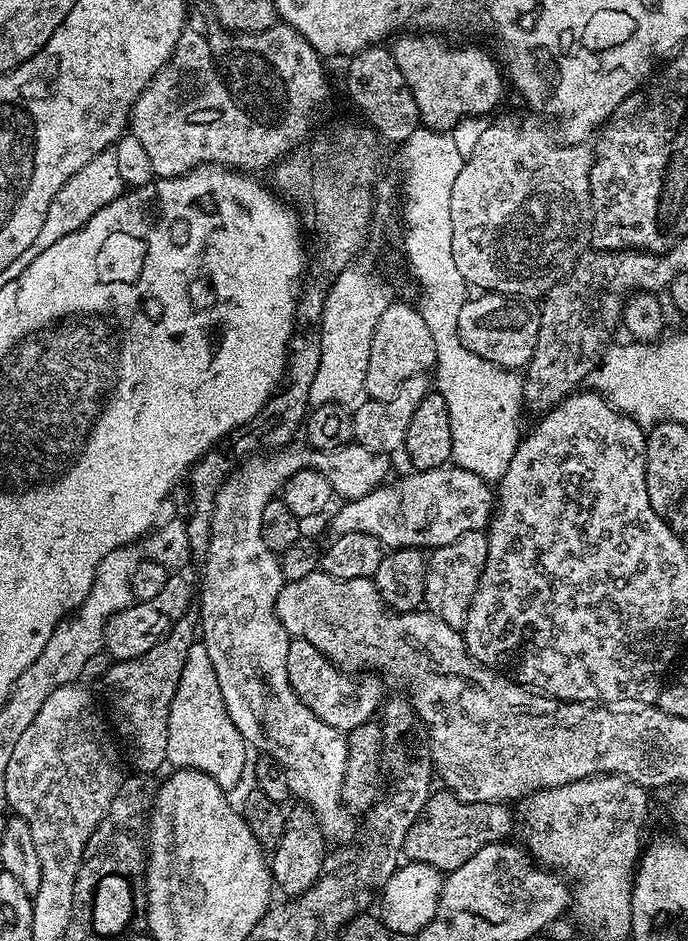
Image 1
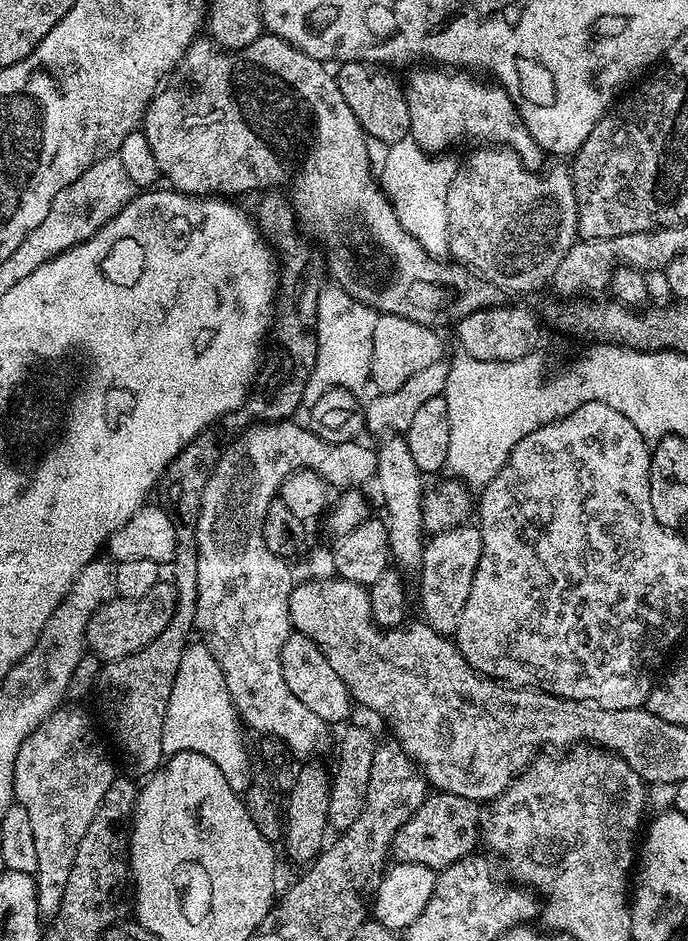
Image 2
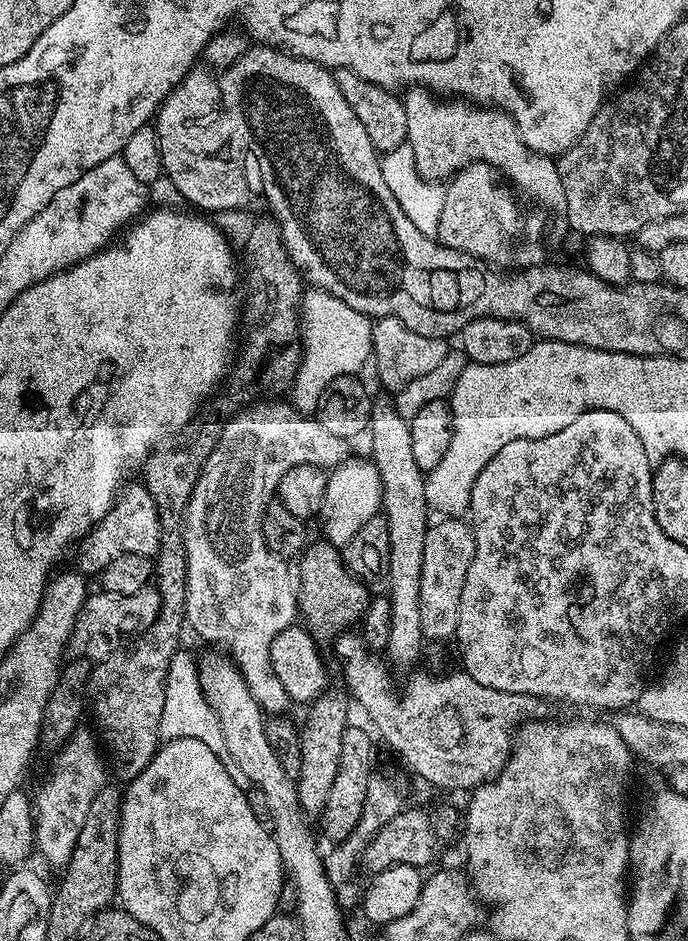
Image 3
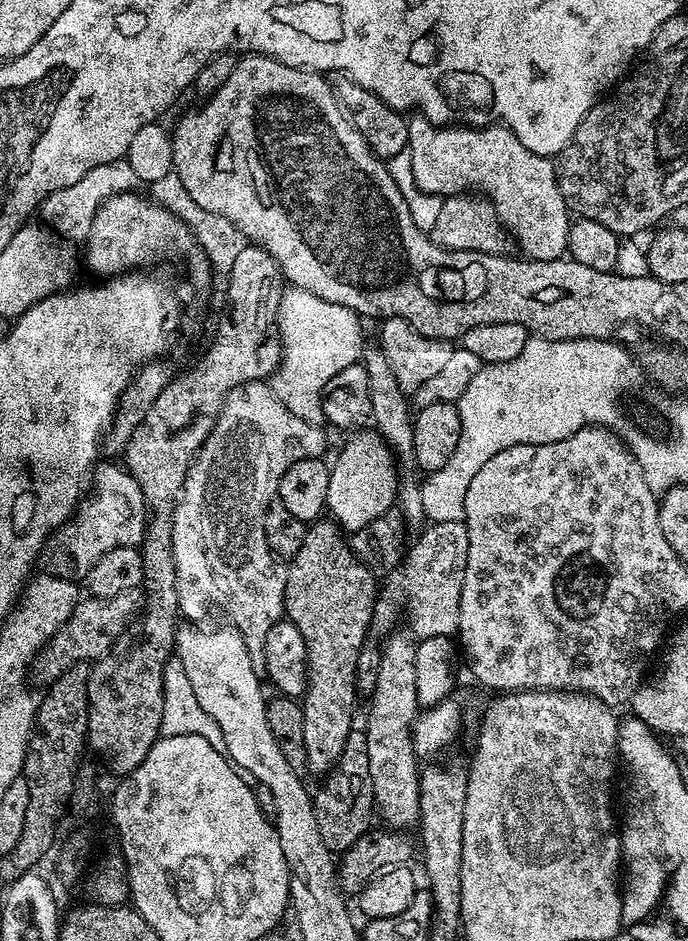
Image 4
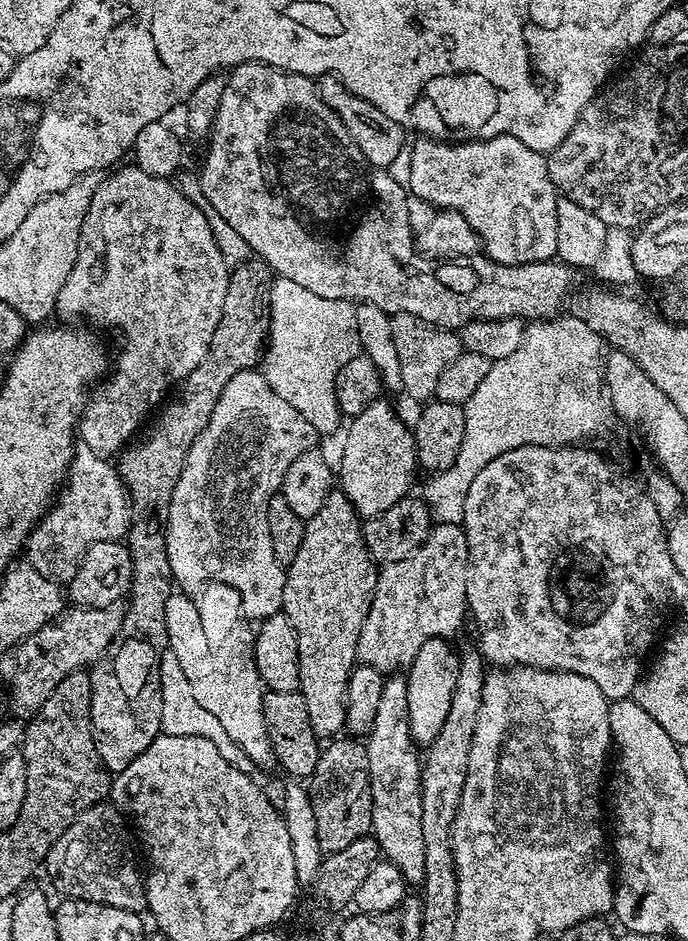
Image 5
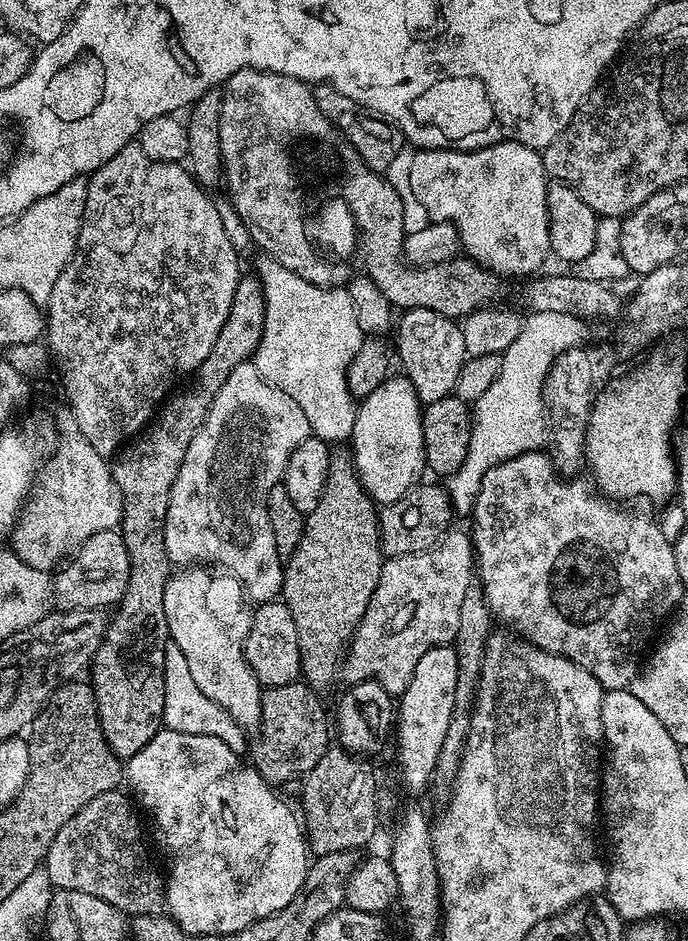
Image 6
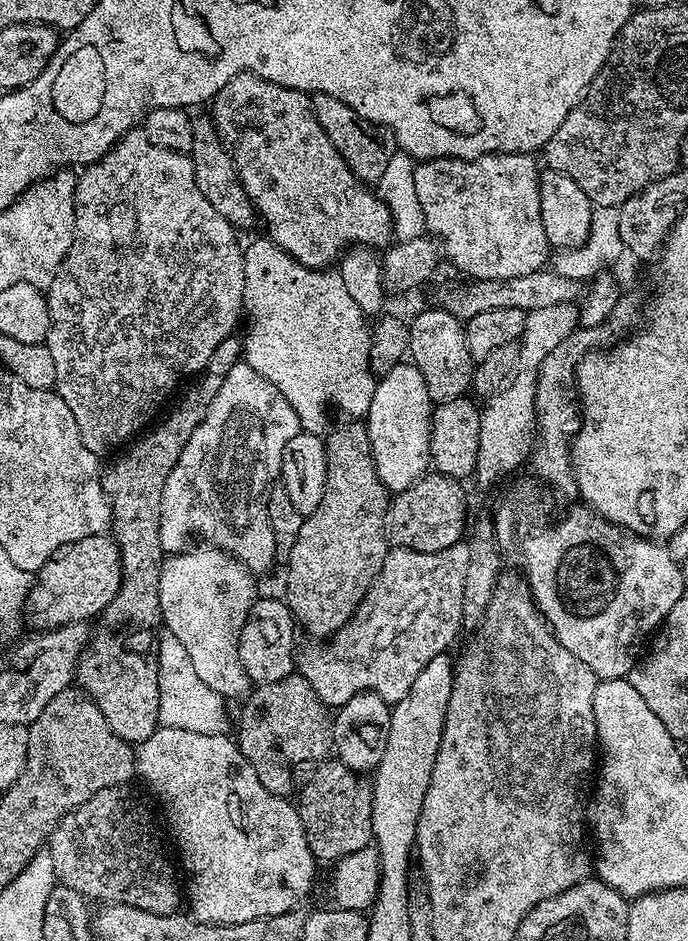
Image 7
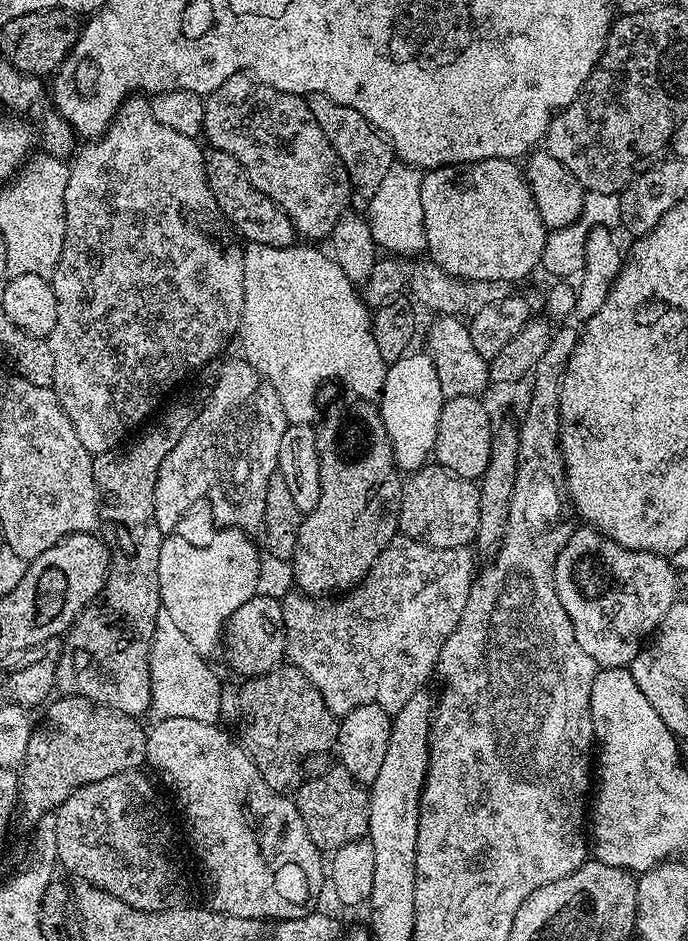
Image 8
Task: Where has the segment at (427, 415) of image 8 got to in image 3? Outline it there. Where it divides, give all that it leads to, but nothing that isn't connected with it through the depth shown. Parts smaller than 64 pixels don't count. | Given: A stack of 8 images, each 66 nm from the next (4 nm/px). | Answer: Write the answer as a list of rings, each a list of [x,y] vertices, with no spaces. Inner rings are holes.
[[[349,457],[339,466],[329,471],[326,495],[318,522],[322,524],[323,536],[327,543],[336,547],[343,546],[370,520],[379,515],[383,505],[381,494],[381,475],[372,461],[364,458]]]

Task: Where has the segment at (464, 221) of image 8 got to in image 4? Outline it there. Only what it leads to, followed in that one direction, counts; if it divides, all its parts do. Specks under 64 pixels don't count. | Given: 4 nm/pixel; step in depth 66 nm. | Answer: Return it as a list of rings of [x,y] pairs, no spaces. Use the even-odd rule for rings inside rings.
[[[416,114],[408,120],[407,148],[418,190],[441,198],[469,190],[483,194],[501,229],[516,239],[529,260],[559,260],[568,252],[570,213],[558,190],[556,165],[549,157],[526,150],[508,128],[437,126]]]

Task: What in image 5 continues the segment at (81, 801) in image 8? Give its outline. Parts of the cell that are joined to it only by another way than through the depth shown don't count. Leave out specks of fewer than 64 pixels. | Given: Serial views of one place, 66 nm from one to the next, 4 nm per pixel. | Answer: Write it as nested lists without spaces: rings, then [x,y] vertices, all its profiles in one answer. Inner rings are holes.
[[[108,802],[92,804],[50,846],[42,868],[48,871],[48,880],[69,900],[98,902],[118,910],[143,913],[146,908],[142,872],[136,869],[136,856],[132,853],[129,825],[119,808]]]

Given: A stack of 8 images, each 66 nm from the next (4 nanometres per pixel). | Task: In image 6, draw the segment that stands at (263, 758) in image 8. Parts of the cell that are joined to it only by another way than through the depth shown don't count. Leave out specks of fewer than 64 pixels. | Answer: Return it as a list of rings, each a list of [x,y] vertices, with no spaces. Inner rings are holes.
[[[303,682],[264,688],[261,691],[260,737],[256,744],[254,740],[251,745],[250,760],[267,784],[281,786],[291,780],[299,781],[310,770],[314,770],[314,766],[318,766],[318,758],[322,758],[330,747],[330,724],[324,721],[315,699],[317,697],[312,689]]]

